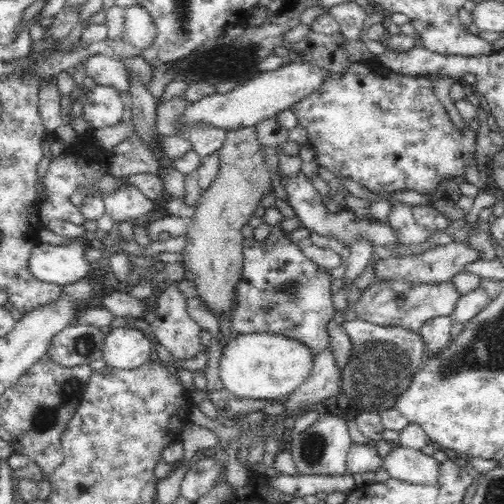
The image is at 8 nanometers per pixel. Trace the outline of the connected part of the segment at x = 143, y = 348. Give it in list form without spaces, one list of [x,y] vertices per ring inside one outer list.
[[[118,326],[104,338],[102,359],[111,368],[133,370],[154,356],[154,344],[141,330]]]

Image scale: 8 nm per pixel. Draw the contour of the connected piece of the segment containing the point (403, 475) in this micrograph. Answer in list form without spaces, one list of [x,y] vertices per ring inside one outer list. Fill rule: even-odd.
[[[393,448],[392,452],[383,458],[382,467],[392,478],[404,480],[412,484],[438,484],[442,464],[427,456],[421,450],[414,448]]]

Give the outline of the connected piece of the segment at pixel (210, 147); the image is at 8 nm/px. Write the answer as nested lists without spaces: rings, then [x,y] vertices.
[[[200,121],[184,125],[178,134],[190,143],[191,149],[201,158],[222,148],[225,131]]]

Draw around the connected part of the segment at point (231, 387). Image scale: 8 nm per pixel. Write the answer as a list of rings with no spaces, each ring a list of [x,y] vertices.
[[[234,333],[221,350],[219,376],[224,389],[238,398],[273,400],[288,396],[312,372],[315,356],[308,347],[272,334]]]

